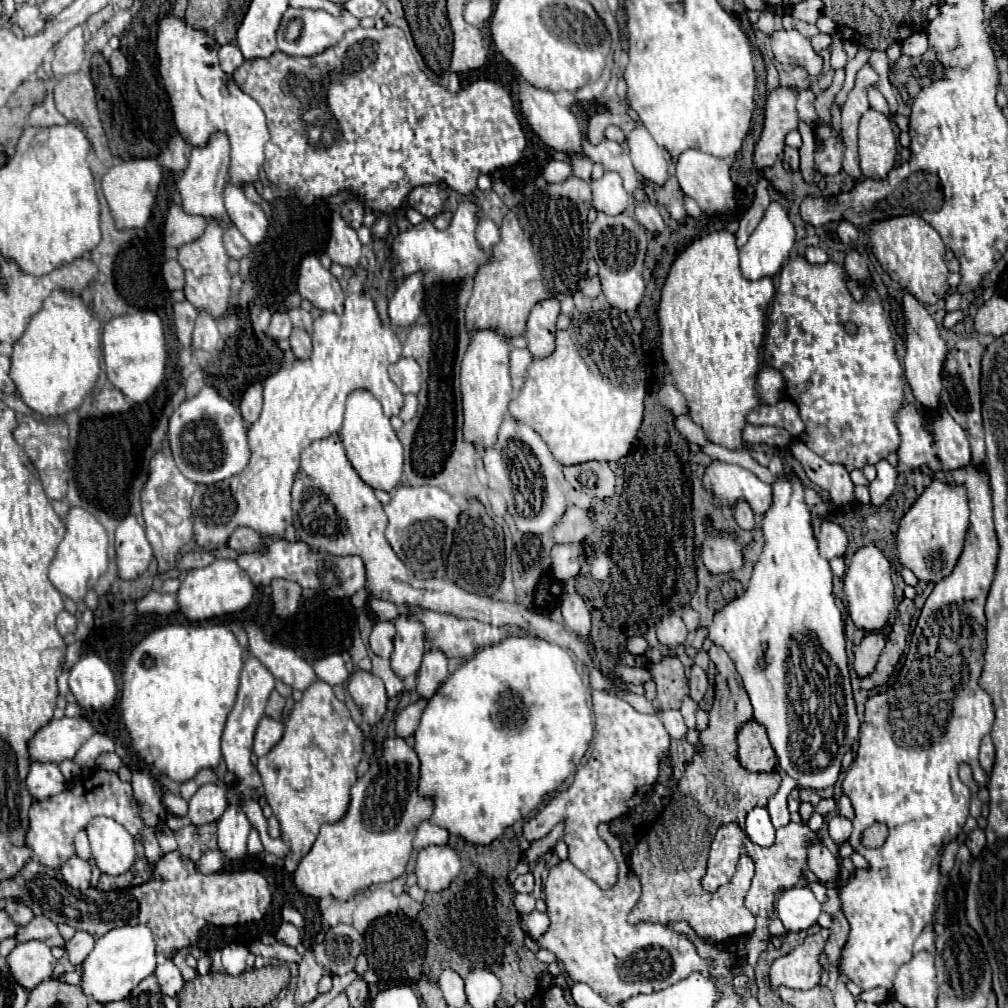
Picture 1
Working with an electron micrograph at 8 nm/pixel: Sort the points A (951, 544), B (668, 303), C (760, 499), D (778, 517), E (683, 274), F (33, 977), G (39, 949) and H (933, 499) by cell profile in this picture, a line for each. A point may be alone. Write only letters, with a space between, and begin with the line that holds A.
A H
B E
C
D
F G

